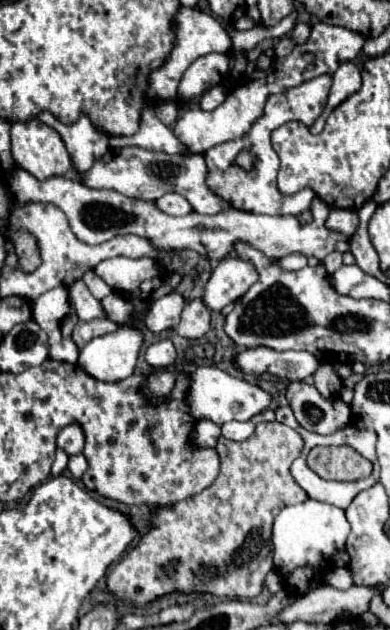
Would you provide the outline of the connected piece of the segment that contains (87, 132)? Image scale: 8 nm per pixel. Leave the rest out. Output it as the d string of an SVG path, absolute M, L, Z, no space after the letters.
M42 111L38 119L60 133L78 173L88 171L92 163L108 151L108 135L104 131L98 131L86 115L80 115L80 119L70 125L60 123L50 111Z

